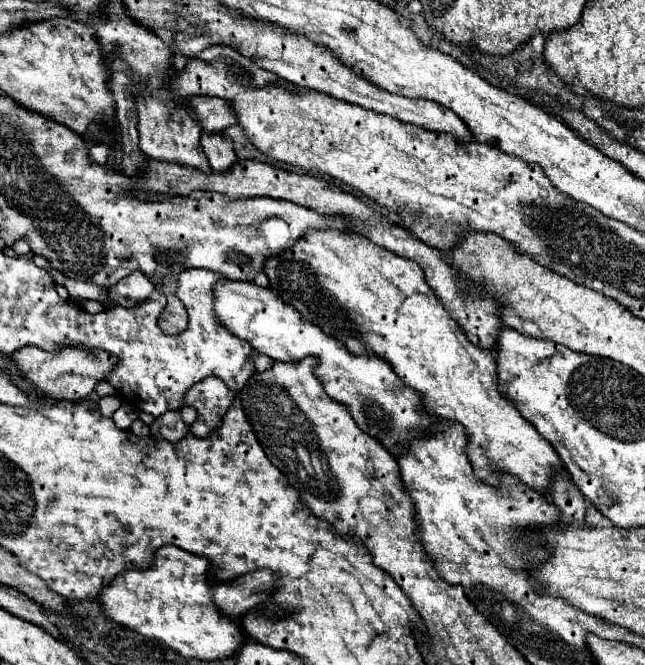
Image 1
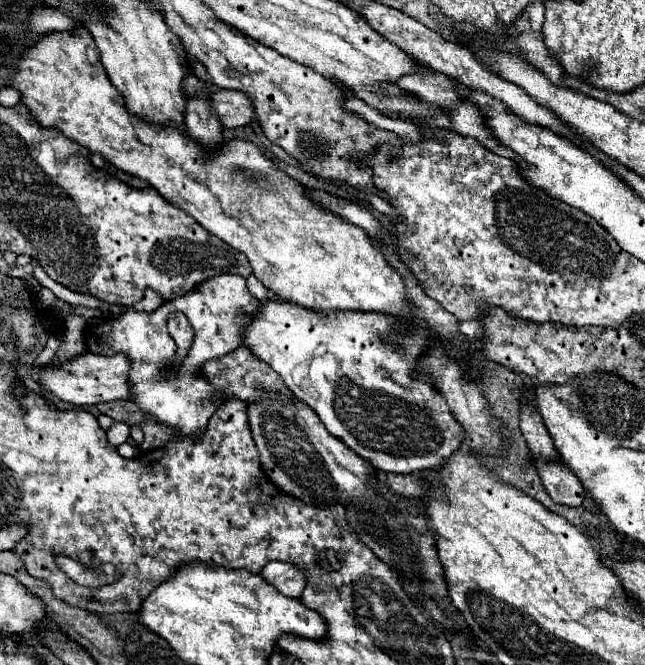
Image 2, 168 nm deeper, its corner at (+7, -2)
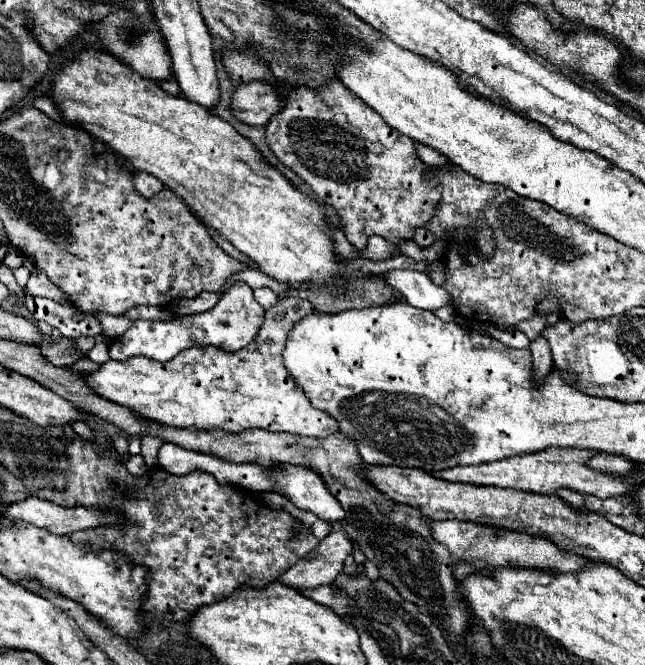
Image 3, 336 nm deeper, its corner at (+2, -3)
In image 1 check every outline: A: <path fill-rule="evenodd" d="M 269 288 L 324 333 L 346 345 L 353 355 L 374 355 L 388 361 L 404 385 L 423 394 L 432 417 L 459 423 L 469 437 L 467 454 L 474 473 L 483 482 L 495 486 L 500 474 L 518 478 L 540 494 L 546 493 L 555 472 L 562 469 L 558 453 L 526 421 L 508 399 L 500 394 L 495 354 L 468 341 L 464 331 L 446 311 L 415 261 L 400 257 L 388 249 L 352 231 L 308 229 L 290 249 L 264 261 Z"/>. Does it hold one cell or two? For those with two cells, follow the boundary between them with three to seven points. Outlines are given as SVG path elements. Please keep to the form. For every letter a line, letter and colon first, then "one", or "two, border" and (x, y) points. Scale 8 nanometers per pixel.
A: one

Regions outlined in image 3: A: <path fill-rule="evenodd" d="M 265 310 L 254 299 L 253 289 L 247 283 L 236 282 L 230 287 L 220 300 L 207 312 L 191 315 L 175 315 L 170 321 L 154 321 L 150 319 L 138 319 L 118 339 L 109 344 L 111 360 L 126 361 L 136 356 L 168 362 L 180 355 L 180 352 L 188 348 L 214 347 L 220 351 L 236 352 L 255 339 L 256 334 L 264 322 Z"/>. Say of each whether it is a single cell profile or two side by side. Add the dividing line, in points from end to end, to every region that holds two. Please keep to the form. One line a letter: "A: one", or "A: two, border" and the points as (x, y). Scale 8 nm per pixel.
A: one

